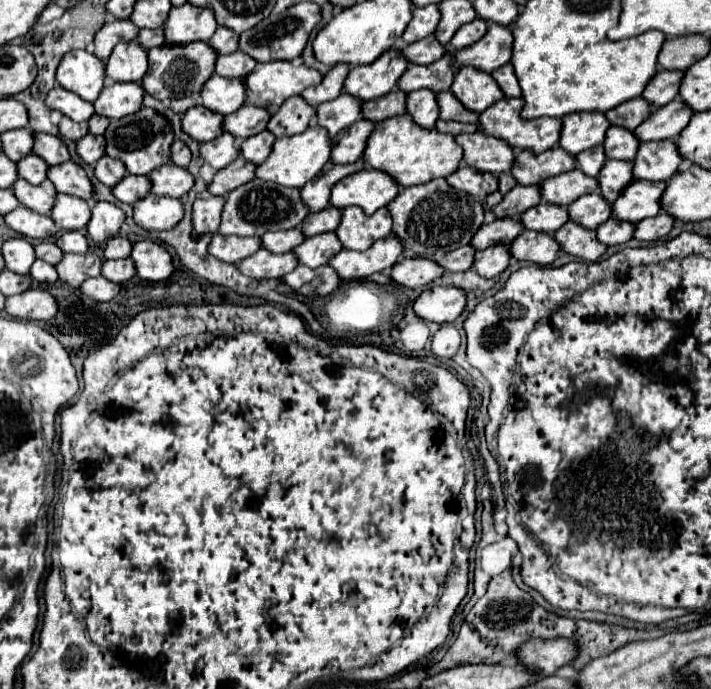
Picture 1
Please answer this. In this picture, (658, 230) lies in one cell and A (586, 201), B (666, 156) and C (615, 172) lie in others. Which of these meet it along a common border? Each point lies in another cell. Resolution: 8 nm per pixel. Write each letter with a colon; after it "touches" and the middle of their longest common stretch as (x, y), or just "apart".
A: apart
B: apart
C: apart

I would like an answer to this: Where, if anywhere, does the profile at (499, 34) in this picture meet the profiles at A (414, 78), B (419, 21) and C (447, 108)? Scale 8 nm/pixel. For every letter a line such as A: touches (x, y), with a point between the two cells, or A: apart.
A: touches (453, 61)
B: apart
C: apart

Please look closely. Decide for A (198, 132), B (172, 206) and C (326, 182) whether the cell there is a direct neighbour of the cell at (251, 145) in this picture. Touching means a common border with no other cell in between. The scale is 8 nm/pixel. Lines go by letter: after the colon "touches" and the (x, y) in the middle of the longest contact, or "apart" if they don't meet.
A: apart
B: apart
C: apart

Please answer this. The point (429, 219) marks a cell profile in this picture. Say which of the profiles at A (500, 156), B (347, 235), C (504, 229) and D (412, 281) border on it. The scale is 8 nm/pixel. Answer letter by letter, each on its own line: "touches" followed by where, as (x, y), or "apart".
A: apart
B: touches (391, 216)
C: touches (476, 232)
D: touches (426, 257)

